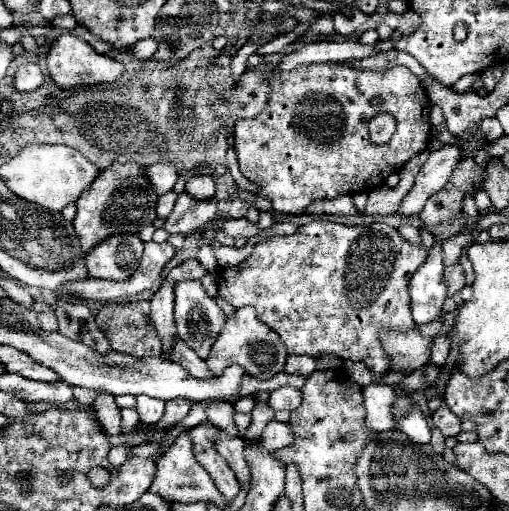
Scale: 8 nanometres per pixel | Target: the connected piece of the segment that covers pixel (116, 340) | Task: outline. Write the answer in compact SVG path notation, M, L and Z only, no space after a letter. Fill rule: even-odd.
M146 300L134 302L134 314L128 306L122 308L118 304L108 304L108 318L104 318L100 328L116 352L136 358L158 358L162 354L162 342L154 330L150 302Z

